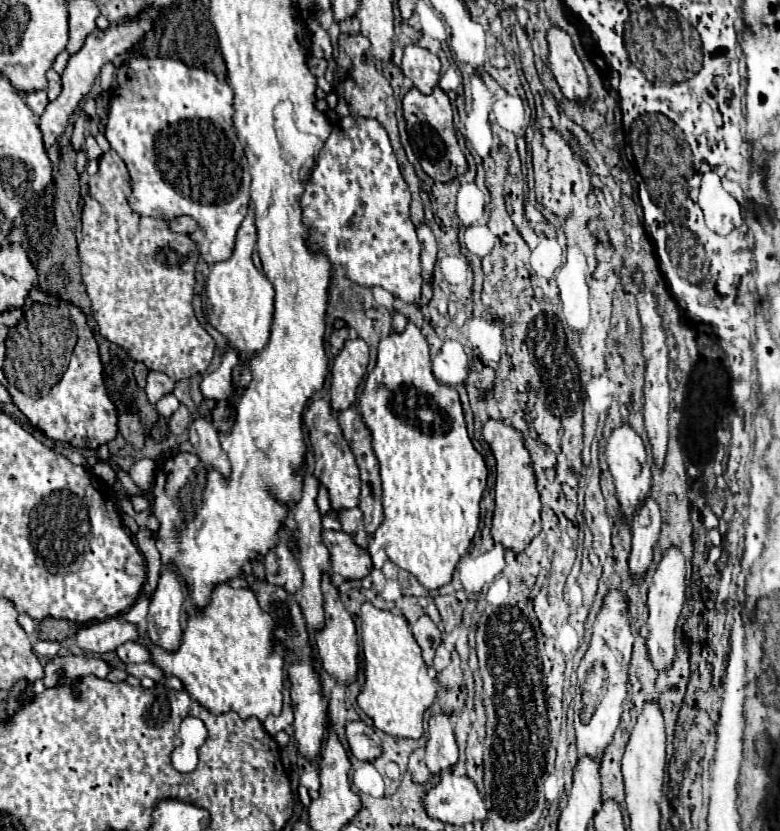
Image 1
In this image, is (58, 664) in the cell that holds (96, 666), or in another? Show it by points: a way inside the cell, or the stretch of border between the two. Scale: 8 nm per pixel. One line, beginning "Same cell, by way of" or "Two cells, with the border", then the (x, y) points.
Same cell, by way of (80, 665)

